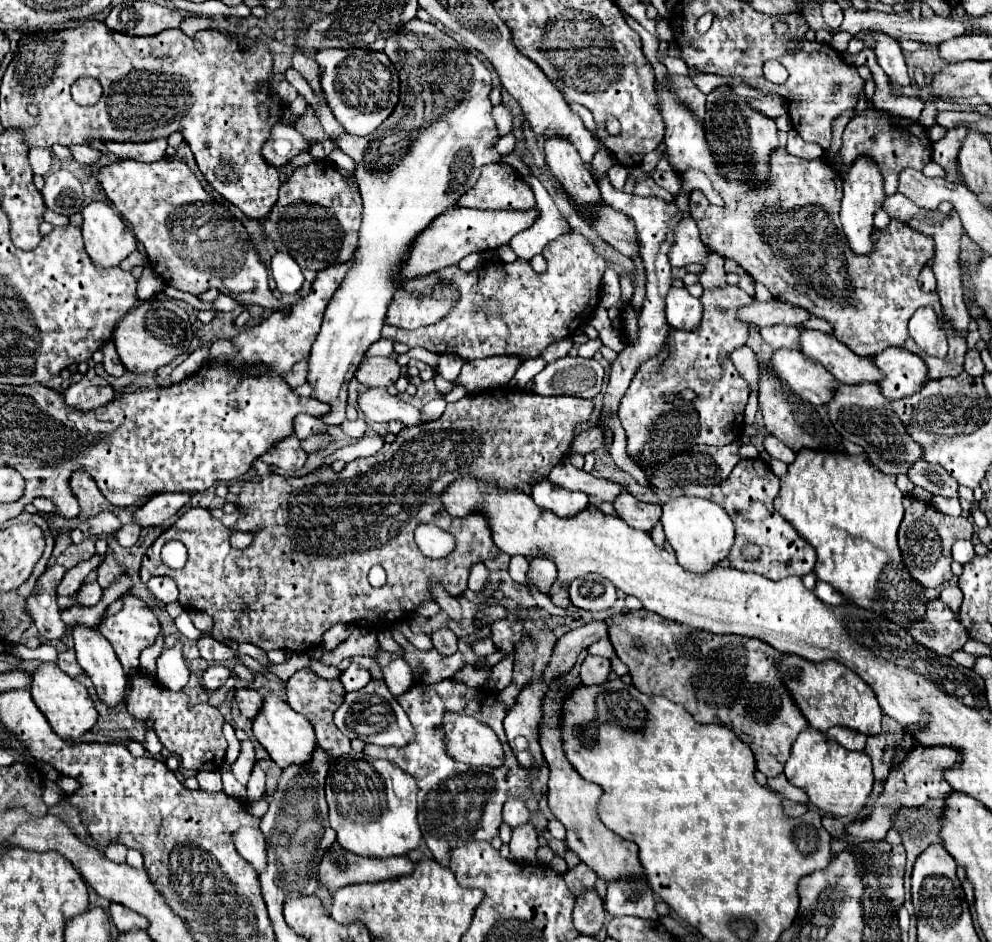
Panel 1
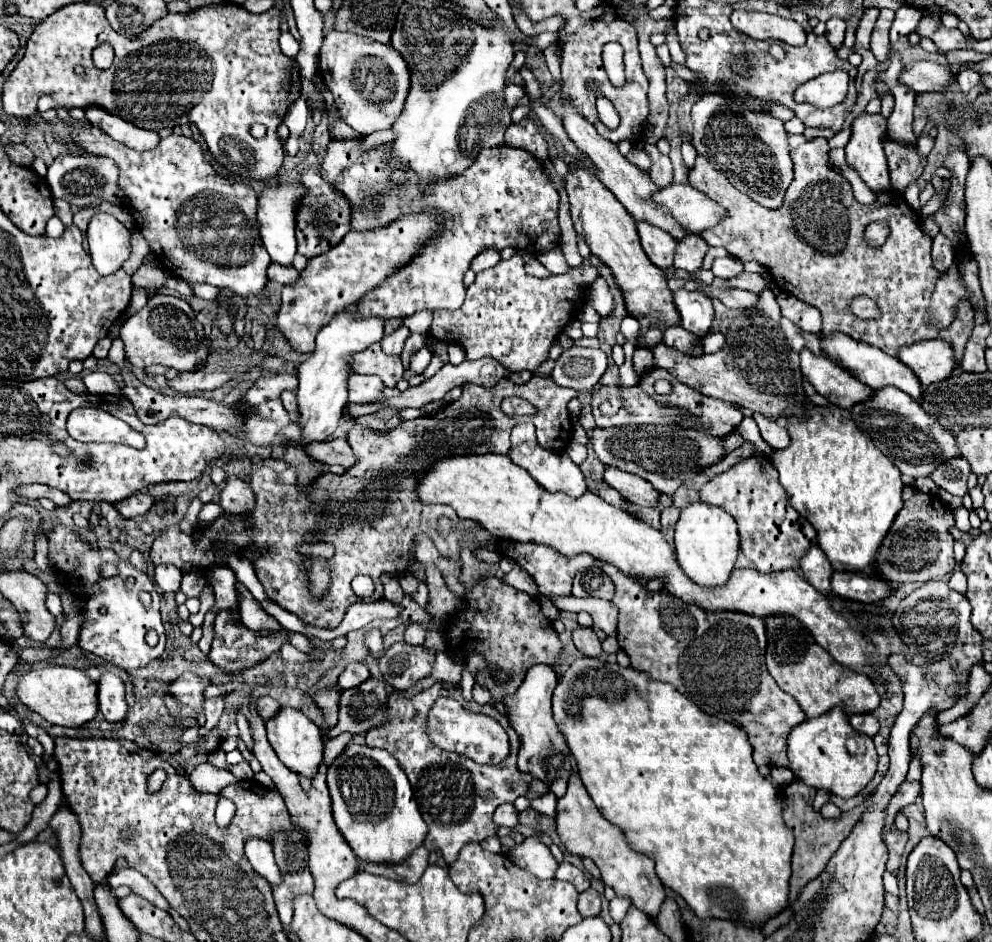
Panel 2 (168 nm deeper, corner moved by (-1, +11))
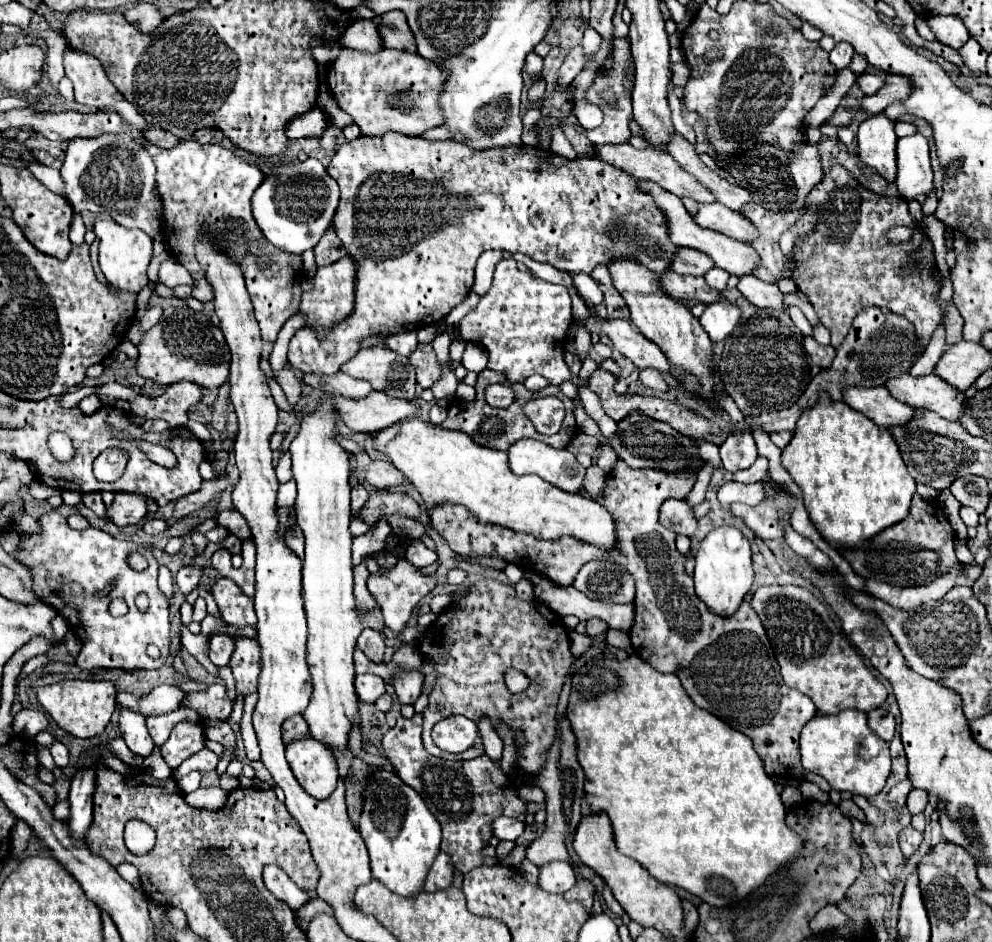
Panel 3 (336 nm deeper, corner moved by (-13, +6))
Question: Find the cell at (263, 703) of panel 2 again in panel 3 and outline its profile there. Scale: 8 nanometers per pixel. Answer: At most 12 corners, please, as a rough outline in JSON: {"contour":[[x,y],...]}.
{"contour":[[300,714],[282,724],[286,744],[310,736],[308,724]]}

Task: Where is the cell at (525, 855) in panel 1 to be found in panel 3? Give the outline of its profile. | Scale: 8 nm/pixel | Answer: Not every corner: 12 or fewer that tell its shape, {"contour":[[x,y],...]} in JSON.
{"contour":[[568,862],[540,868],[540,888],[564,894],[576,876]]}

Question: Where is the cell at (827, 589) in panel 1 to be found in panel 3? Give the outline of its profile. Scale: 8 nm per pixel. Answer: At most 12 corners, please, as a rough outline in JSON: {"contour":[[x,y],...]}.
{"contour":[[954,564],[932,584],[898,588],[868,580],[872,596],[894,608],[914,610],[940,600],[970,564]]}

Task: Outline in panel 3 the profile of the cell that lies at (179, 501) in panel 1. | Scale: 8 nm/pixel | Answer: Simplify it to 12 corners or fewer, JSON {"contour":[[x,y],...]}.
{"contour":[[116,492],[106,518],[116,526],[138,524],[148,514],[146,498]]}

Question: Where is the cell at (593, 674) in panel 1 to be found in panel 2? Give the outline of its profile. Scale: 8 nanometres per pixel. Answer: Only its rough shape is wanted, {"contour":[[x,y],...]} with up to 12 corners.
{"contour":[[578,627],[574,645],[586,657],[602,655],[602,645],[592,629]]}

